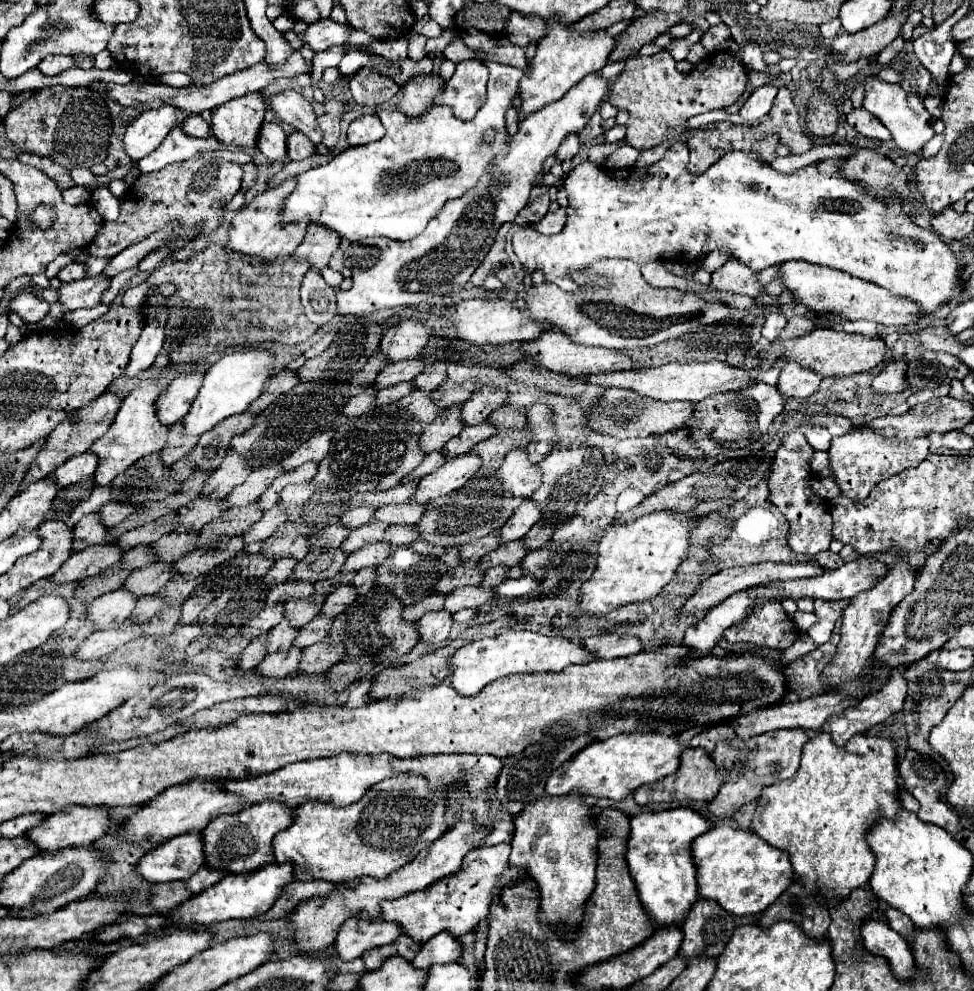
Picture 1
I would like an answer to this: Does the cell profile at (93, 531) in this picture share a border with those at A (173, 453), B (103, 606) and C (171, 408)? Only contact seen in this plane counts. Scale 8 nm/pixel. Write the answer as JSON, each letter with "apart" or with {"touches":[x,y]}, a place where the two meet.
{"A":"apart","B":"apart","C":"apart"}

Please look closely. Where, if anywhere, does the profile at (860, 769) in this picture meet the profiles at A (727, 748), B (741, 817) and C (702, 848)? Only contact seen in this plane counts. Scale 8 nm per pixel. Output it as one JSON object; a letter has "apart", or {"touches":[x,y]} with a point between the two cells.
{"A":{"touches":[793,774]},"B":{"touches":[753,814]},"C":{"touches":[776,847]}}

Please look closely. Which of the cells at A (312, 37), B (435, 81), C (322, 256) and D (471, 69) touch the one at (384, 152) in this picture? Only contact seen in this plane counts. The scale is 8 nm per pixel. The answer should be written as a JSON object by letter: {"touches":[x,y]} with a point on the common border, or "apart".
{"A":"apart","B":{"touches":[414,117]},"C":{"touches":[327,227]},"D":{"touches":[483,102]}}

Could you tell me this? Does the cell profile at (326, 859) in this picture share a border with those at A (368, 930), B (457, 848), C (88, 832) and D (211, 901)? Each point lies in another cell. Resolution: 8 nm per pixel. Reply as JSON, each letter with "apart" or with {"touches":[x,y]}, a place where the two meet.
{"A":"apart","B":{"touches":[394,871]},"C":"apart","D":{"touches":[291,863]}}

